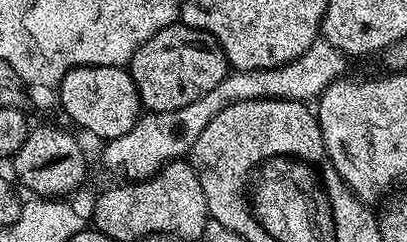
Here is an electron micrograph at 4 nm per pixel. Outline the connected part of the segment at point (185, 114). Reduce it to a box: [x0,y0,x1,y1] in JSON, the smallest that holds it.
[102,37,348,181]

